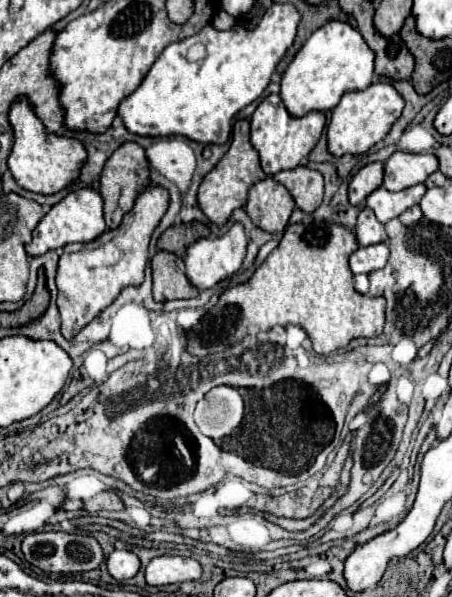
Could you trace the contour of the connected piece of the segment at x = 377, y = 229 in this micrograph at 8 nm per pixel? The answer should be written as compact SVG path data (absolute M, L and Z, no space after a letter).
M363 208L363 212L359 214L357 220L357 242L359 246L371 246L371 244L379 244L379 242L387 242L389 236L385 232L385 226L375 218L371 208Z

